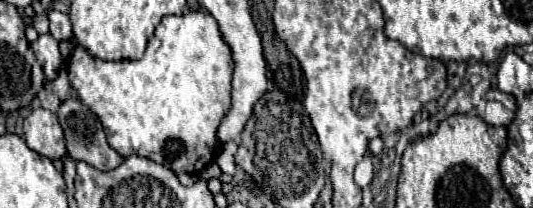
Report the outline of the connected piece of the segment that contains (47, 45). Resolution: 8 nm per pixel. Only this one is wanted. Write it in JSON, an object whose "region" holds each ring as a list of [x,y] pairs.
{"region":[[[44,34],[32,44],[32,50],[34,50],[36,60],[40,62],[40,66],[44,70],[46,82],[52,82],[58,76],[58,70],[60,70],[60,64],[62,64],[58,42],[50,34]]]}

